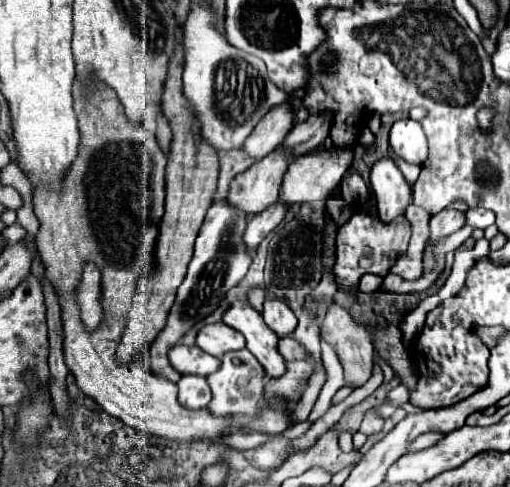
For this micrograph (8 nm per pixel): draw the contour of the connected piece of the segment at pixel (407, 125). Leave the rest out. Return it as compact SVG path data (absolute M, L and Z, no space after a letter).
M411 118L397 120L389 132L389 146L395 156L409 164L423 164L427 160L427 140L419 122Z

